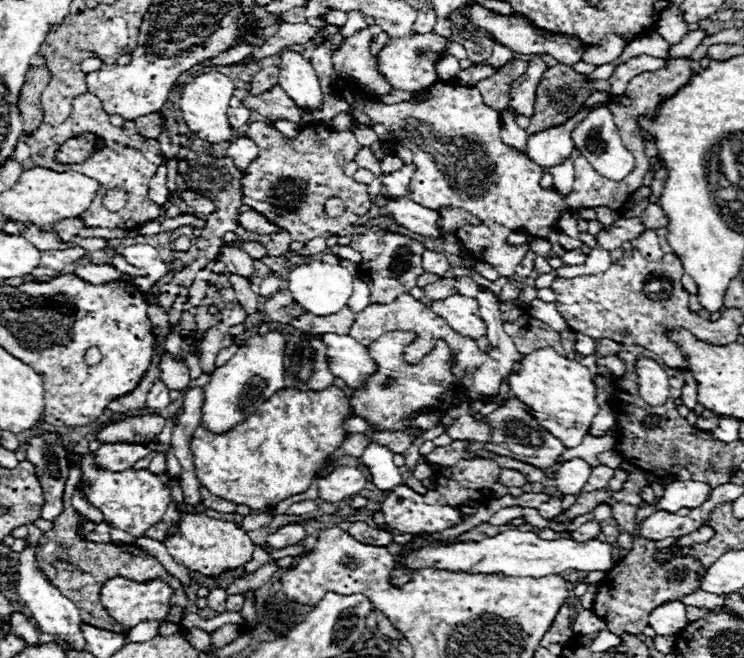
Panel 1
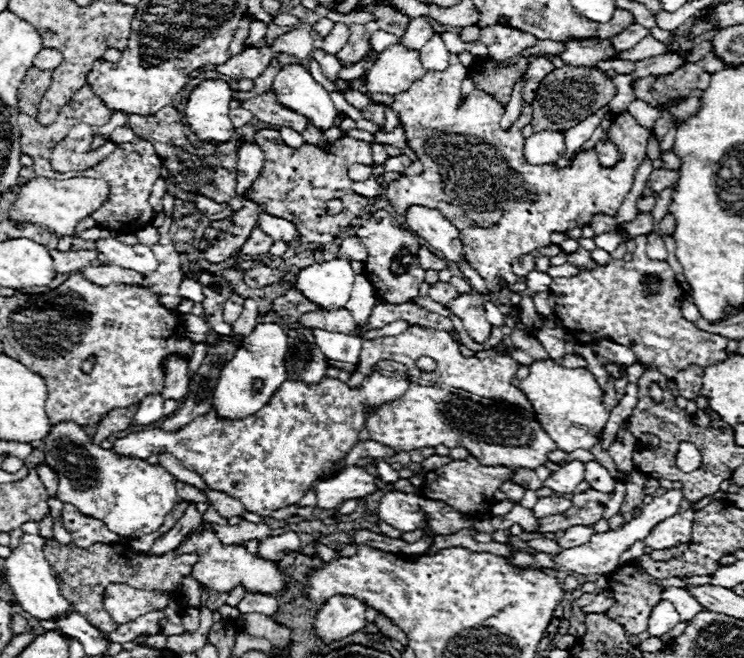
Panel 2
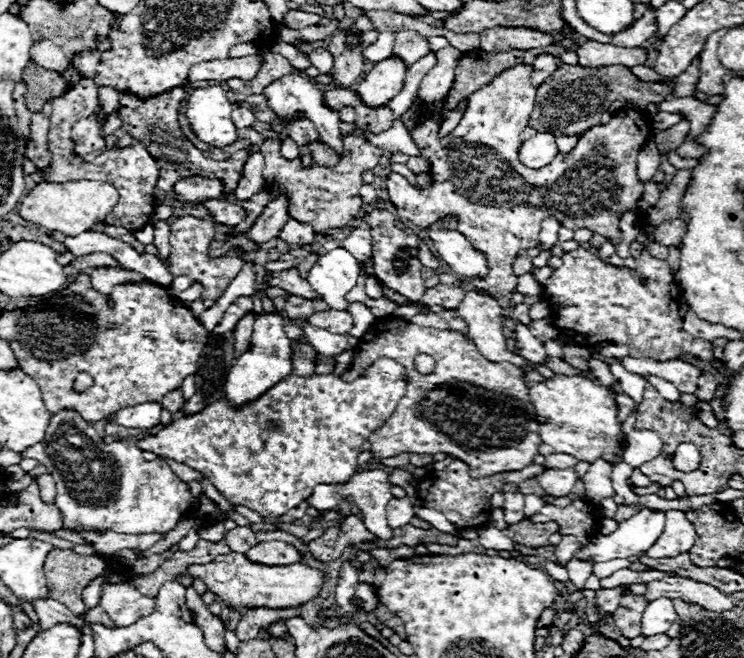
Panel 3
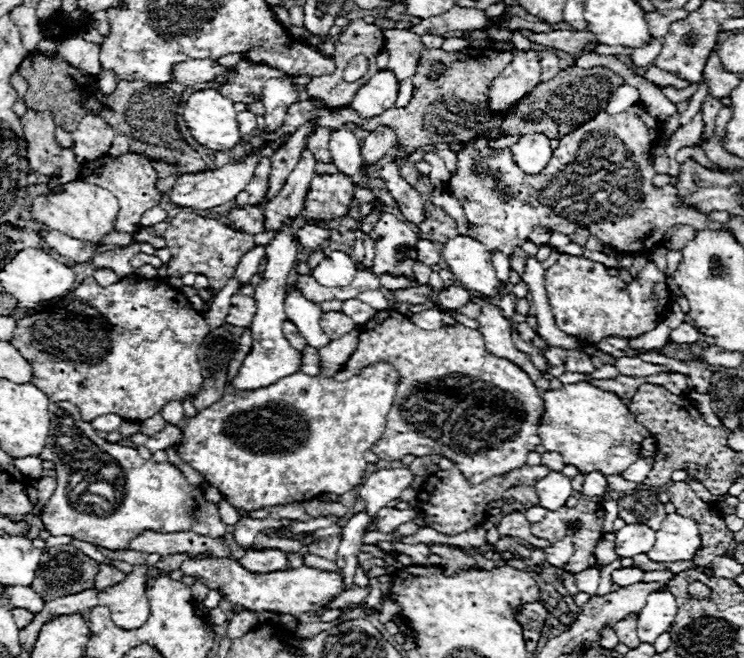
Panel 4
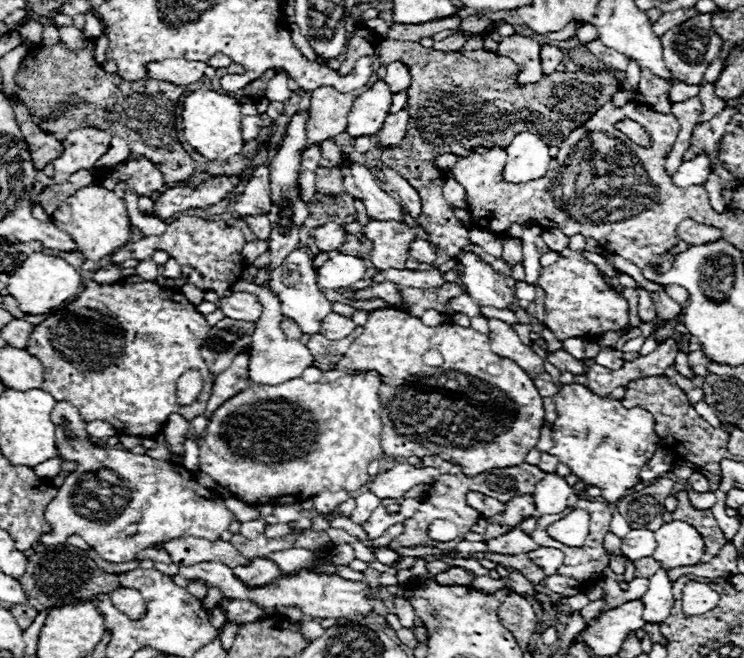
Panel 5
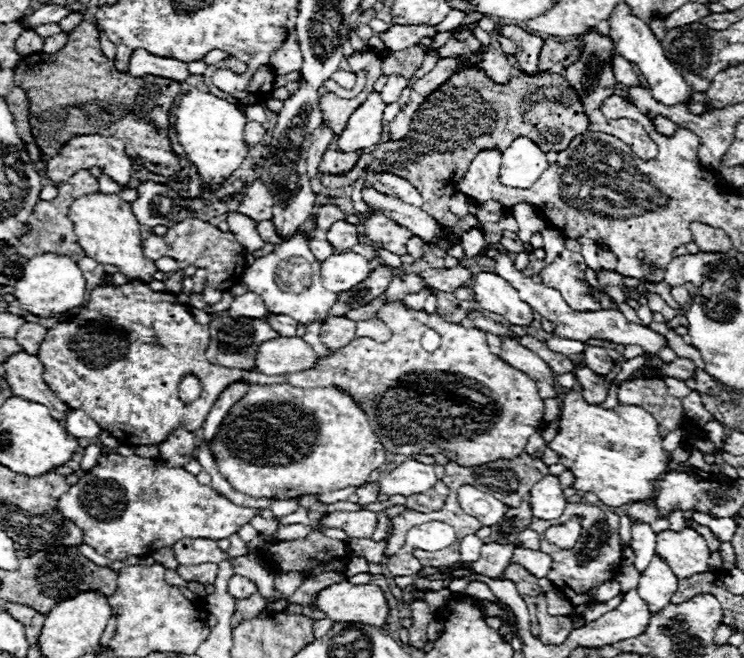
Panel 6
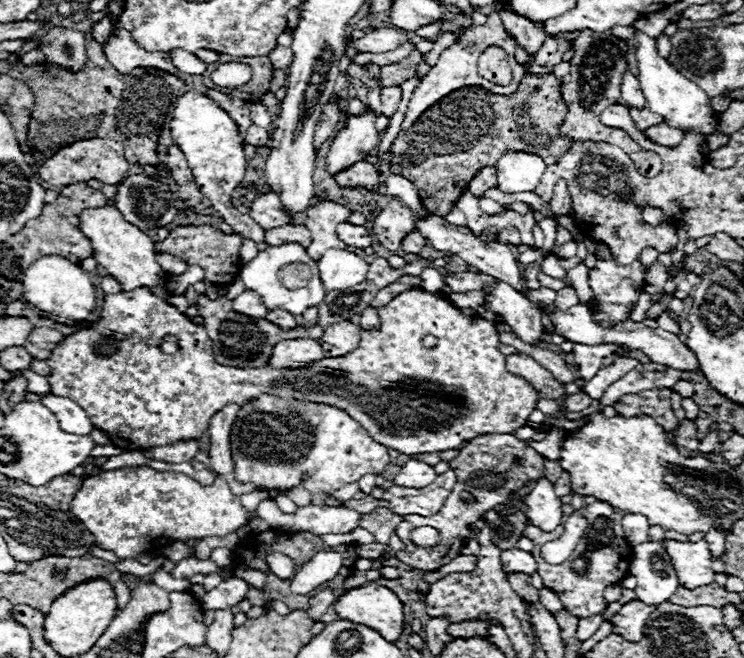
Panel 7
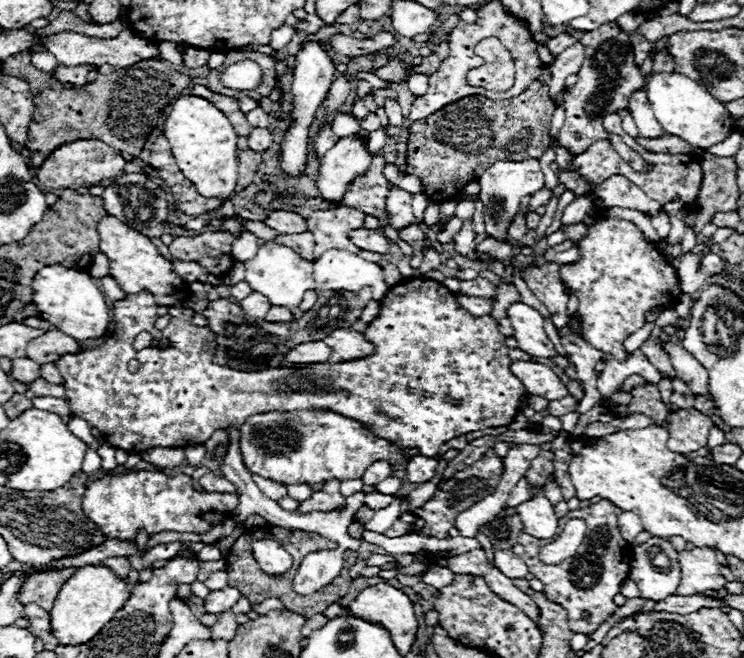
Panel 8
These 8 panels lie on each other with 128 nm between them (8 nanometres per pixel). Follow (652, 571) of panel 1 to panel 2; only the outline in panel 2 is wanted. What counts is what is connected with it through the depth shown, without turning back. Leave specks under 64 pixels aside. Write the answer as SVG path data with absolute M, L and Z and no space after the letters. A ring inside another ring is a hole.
M634 564L616 568L608 584L614 592L616 604L606 612L606 616L624 626L630 634L644 632L648 626L650 608L658 604L662 592L662 588L652 580L654 578L638 572Z

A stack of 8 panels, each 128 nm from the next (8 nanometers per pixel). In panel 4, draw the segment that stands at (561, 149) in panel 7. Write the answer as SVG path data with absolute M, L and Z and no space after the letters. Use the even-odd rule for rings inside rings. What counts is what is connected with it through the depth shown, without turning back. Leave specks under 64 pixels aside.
M468 48L462 52L444 52L444 50L428 50L420 54L420 62L416 66L416 80L424 78L424 84L414 84L414 94L412 100L406 108L392 107L384 111L382 116L376 116L374 120L362 120L352 108L342 108L342 112L330 112L330 110L320 110L314 106L310 100L302 100L292 104L286 110L284 124L278 128L278 132L268 134L268 140L276 140L282 134L292 134L298 126L306 124L310 118L318 118L318 126L326 128L340 128L346 122L354 122L364 130L374 130L374 126L380 124L390 124L394 132L398 132L398 144L402 146L402 152L398 152L394 164L398 166L400 174L414 186L414 190L420 192L420 198L424 202L426 210L426 220L418 224L420 232L430 234L432 242L444 244L450 238L460 236L456 230L456 222L438 206L432 204L432 190L434 186L426 176L422 176L416 170L416 164L408 160L408 156L422 146L428 144L438 144L438 142L468 142L476 136L486 136L486 138L502 138L502 136L514 136L514 134L530 134L530 132L540 132L546 134L548 138L562 138L570 132L574 132L578 126L586 124L592 120L598 112L606 108L606 100L612 96L612 92L624 84L624 80L610 72L604 66L596 68L576 68L570 66L566 70L560 70L558 76L554 76L548 82L540 82L538 86L532 88L532 94L522 98L506 116L502 114L492 114L488 108L488 88L494 78L500 76L500 72L506 68L506 64L512 60L508 52L492 50L492 48ZM434 62L442 62L444 70L436 80L430 80L428 74L434 66Z

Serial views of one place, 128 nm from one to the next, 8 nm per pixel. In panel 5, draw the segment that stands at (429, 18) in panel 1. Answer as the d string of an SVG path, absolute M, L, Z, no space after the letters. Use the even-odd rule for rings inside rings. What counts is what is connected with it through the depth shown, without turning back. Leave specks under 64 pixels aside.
M402 62L388 64L386 84L388 84L388 88L390 88L392 94L406 90L406 88L410 86L410 72L408 72L408 68L406 68Z

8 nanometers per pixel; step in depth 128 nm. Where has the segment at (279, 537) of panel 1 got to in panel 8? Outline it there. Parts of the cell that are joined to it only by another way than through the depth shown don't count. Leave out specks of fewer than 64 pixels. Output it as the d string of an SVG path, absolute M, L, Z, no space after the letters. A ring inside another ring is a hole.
M226 586L226 588L222 588L222 590L212 590L212 592L204 598L206 612L208 612L208 614L226 612L226 610L230 610L230 608L238 602L240 596L242 596L242 594L240 594L236 588L232 588L232 586Z

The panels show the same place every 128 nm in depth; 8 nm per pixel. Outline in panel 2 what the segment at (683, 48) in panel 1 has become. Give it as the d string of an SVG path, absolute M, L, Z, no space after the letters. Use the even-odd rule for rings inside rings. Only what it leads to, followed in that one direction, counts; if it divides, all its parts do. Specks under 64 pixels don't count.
M648 36L646 40L642 40L640 44L636 44L634 48L626 50L626 52L620 52L616 54L616 60L630 60L630 62L638 62L638 60L644 60L644 58L652 58L652 56L658 56L658 54L664 54L668 52L668 48L658 42L656 38Z

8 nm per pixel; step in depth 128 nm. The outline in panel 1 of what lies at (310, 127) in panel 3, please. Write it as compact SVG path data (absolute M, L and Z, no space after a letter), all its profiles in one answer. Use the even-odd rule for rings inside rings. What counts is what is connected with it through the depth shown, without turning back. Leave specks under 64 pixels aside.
M274 86L260 96L246 96L242 104L250 110L256 110L270 122L288 120L288 122L298 124L302 116L302 110L296 108L294 100L290 100L290 96L286 96L286 92L282 92L280 86Z

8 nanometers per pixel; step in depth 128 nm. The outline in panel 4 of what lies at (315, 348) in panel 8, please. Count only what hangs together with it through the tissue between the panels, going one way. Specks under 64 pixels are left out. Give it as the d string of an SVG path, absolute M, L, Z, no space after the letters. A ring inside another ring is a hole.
M282 224L280 230L276 230L274 240L266 246L266 270L262 274L260 284L254 288L254 300L258 306L258 312L250 324L252 334L252 350L242 362L242 368L238 370L238 376L234 378L232 390L254 390L254 388L266 388L280 378L286 378L290 374L296 374L302 366L302 352L296 350L284 336L282 324L286 322L284 312L284 296L290 272L296 266L296 254L298 254L298 240L292 232L292 224Z

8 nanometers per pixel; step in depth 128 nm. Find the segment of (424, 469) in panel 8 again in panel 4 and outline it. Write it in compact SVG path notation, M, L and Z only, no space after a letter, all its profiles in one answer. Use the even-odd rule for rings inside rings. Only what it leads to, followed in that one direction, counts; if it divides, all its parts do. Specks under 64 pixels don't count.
M408 468L376 470L368 478L364 478L364 484L360 484L356 492L366 502L366 510L374 516L390 500L398 498L400 492L410 486L412 478L414 476Z

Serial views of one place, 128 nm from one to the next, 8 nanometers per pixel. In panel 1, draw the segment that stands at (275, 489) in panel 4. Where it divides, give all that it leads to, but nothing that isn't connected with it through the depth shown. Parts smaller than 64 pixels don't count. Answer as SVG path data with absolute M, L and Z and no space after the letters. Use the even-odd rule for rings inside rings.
M338 386L318 392L282 388L228 432L214 434L198 424L190 442L194 472L200 484L216 496L252 510L270 510L278 502L308 490L316 470L342 446L346 438L344 420L350 412L348 398ZM152 440L148 444L128 444L128 442L102 444L96 450L98 466L110 468L112 472L120 472L122 468L132 468L140 458L148 456L158 446L160 446L160 440Z

